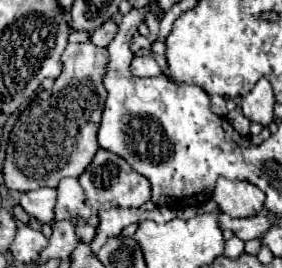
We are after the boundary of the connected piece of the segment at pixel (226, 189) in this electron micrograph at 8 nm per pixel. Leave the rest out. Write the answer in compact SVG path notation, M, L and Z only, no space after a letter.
M219 178L213 192L213 200L217 202L219 210L227 212L233 218L249 218L257 216L263 210L265 194L249 182Z

